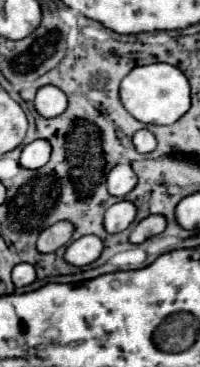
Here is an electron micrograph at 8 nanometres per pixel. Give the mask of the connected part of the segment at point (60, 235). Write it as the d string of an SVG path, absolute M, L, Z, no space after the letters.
M57 222L53 224L51 228L43 230L39 234L39 240L37 240L37 250L39 252L55 252L57 248L69 244L71 240L71 234L73 234L73 224L69 222Z

